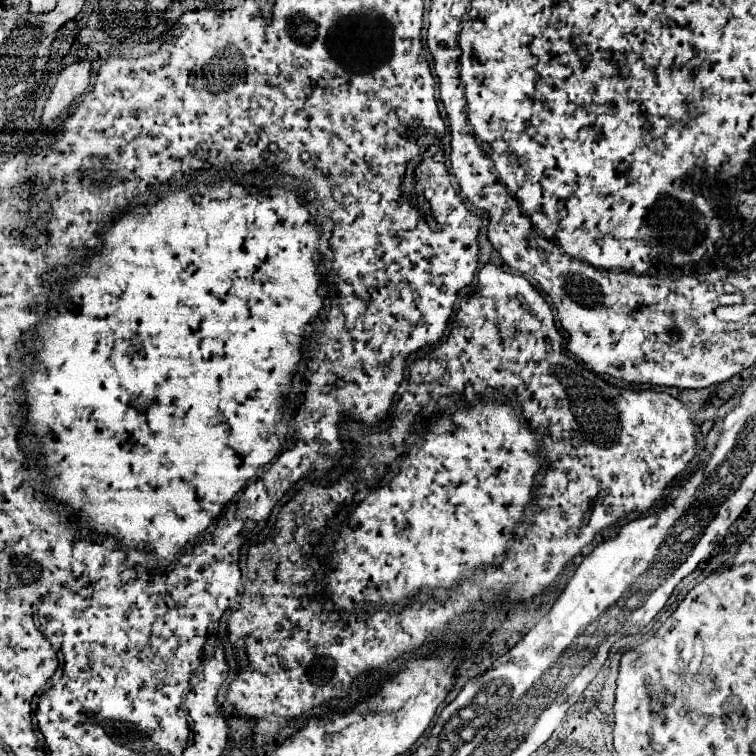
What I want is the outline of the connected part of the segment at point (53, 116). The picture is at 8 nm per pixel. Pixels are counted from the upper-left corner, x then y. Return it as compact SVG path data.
M77 62L77 64L63 68L63 72L59 74L59 78L53 86L49 100L45 102L45 110L43 110L43 118L41 118L41 124L45 128L51 126L53 122L57 122L63 114L67 114L69 108L73 106L75 98L79 98L87 90L89 70L91 70L89 62Z

